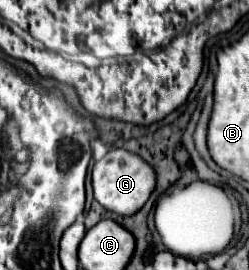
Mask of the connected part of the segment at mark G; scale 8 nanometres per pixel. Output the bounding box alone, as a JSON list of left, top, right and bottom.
[93,149,155,215]

